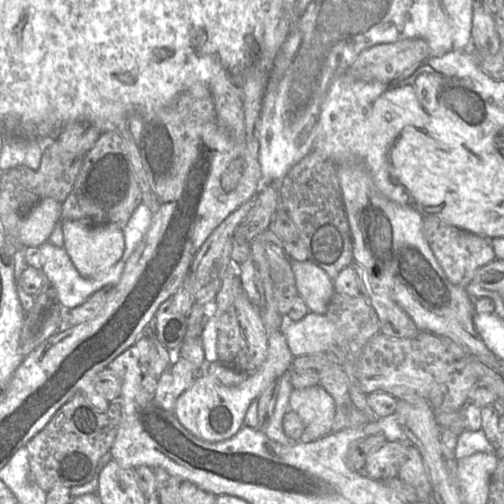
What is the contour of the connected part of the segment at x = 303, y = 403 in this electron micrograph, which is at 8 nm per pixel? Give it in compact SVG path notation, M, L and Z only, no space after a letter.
M320 384L305 389L292 388L289 408L304 424L299 441L312 442L332 431L335 403Z

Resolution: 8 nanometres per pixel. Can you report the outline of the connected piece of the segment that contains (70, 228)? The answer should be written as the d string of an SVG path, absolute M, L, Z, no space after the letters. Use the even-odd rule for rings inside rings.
M70 219L61 221L64 235L63 247L82 277L86 279L98 277L117 263L123 256L125 240L123 229L119 226L115 224L88 226Z

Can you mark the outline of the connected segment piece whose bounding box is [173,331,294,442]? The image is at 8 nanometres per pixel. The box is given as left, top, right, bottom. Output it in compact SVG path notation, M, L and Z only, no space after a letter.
M282 331L268 335L267 356L262 365L235 386L224 386L216 377L203 368L197 378L176 400L174 415L181 425L197 438L208 442L219 442L232 437L244 425L244 417L250 404L272 383L274 393L271 396L267 416L271 418L277 399L276 380L291 367L294 356Z

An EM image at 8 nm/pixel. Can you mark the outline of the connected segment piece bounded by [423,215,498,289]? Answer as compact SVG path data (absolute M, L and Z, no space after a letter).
M433 215L423 218L424 236L447 278L455 285L467 288L476 272L482 266L498 259L492 246L492 239L448 225Z

